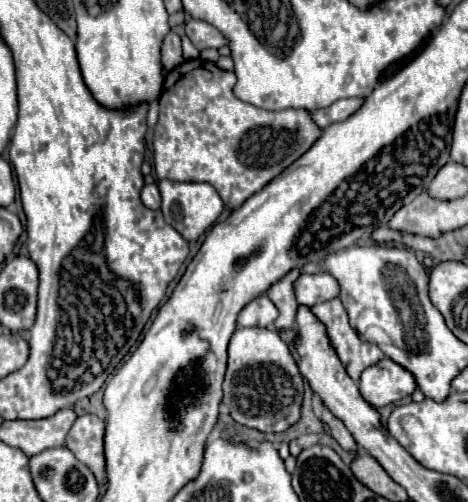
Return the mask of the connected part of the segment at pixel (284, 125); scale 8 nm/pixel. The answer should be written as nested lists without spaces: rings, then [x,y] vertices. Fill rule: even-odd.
[[[192,59],[166,75],[162,97],[160,97],[160,117],[154,127],[154,171],[158,179],[172,181],[206,181],[222,197],[228,209],[240,207],[250,195],[260,191],[286,167],[290,167],[304,151],[308,151],[322,129],[312,123],[312,115],[306,109],[284,109],[266,111],[252,103],[240,101],[234,95],[236,75],[232,71],[222,71],[214,63],[204,59]]]

